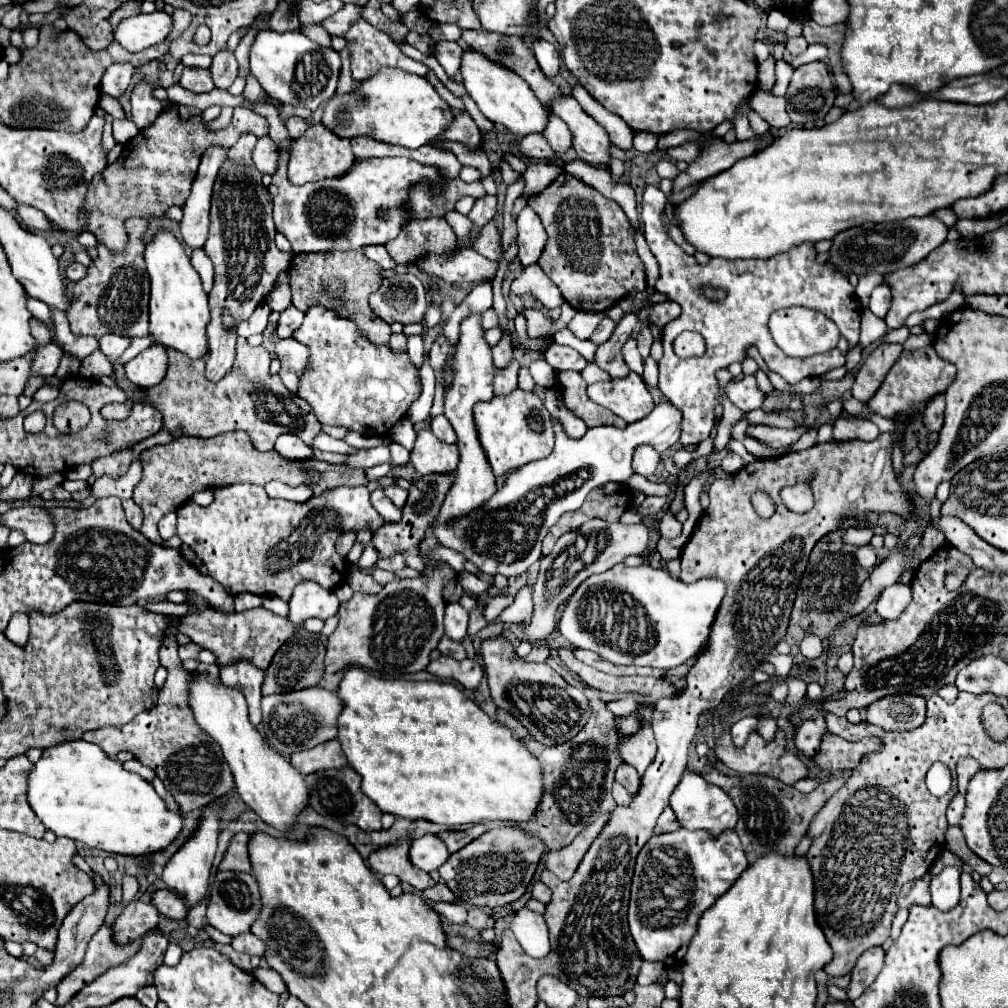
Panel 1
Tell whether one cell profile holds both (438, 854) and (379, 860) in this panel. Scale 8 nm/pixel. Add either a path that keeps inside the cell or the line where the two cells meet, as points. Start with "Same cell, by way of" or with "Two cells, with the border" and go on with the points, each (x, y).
Two cells, with the border (411, 840), (411, 845), (407, 850), (407, 854), (411, 859), (410, 863), (413, 863), (414, 867), (417, 867), (418, 869), (429, 872)

